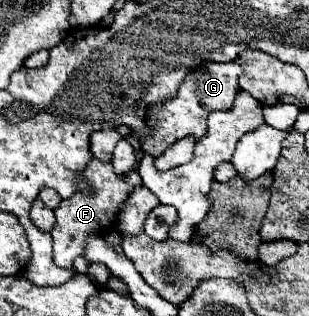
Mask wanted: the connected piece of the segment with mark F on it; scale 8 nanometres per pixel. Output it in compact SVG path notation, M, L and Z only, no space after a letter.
M95 157L87 163L83 171L83 181L91 189L91 193L73 193L69 199L63 199L61 205L55 209L57 223L51 231L53 237L53 257L59 267L71 267L75 257L85 253L87 247L87 237L91 235L105 235L117 231L117 221L119 213L123 211L123 205L127 205L129 193L141 185L141 177L137 169L131 169L125 175L117 175L111 163L97 161Z

